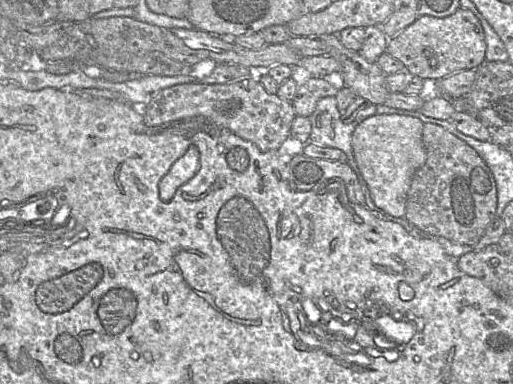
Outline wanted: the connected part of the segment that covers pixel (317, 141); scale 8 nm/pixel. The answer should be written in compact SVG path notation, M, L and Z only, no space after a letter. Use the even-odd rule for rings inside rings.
M334 96L321 98L315 111L308 118L311 122L310 144L342 150L347 156L346 163L355 172L357 178L363 178L355 162L351 146L352 133L358 124L356 121L343 122L336 98Z

